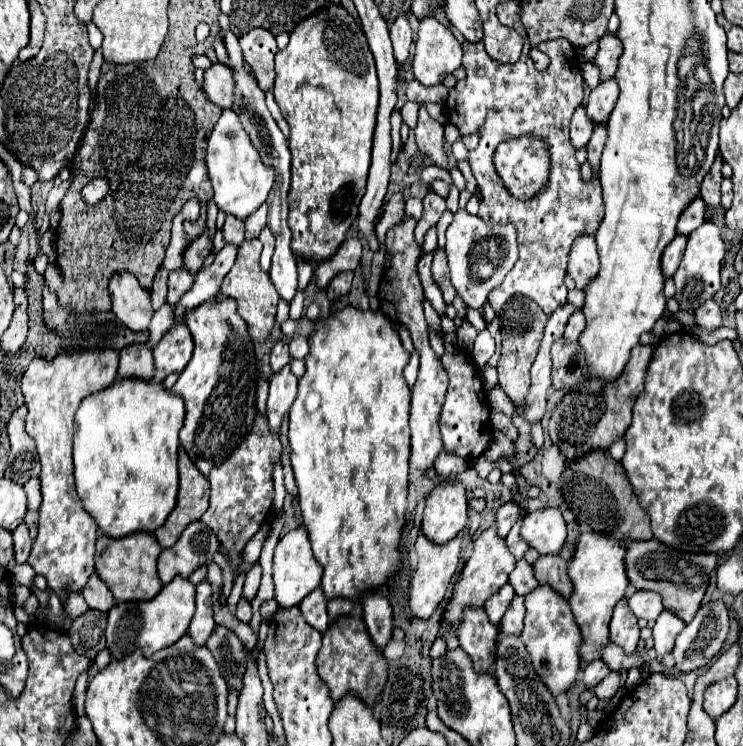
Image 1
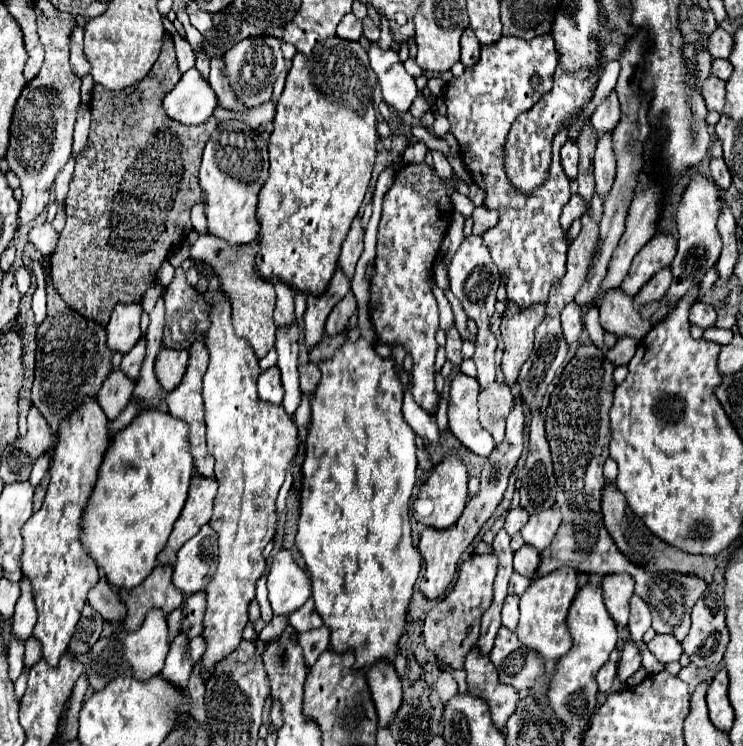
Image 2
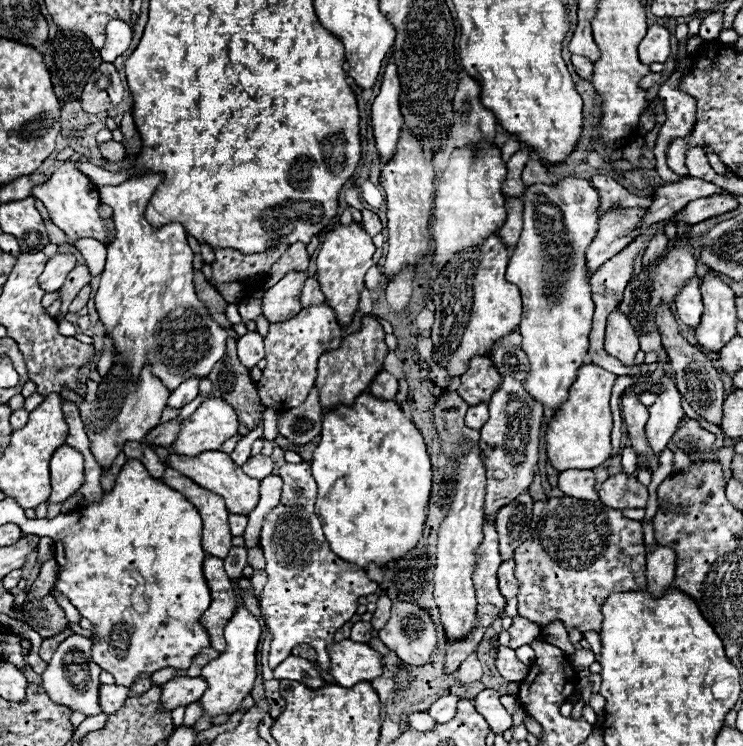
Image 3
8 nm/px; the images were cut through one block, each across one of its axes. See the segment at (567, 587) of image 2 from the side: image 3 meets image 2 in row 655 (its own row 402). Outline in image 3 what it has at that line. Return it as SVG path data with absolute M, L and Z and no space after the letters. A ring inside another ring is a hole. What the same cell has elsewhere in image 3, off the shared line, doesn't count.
M566 176L564 180L552 186L546 184L528 186L522 194L522 202L524 202L524 214L522 214L524 230L514 248L514 254L510 256L506 278L508 282L520 288L524 304L522 322L518 326L520 334L524 336L522 350L528 354L530 360L530 372L524 380L524 388L530 392L534 400L542 402L544 408L558 412L560 406L568 400L568 388L572 386L576 370L582 366L582 360L588 354L588 334L592 328L594 302L590 298L584 252L592 242L598 226L598 214L596 214L598 192L588 184L588 180Z

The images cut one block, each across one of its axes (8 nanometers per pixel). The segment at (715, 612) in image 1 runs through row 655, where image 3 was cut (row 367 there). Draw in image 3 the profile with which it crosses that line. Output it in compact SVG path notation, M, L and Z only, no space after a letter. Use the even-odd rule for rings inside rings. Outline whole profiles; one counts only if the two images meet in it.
M664 306L658 310L656 314L656 326L662 334L662 342L664 348L670 356L670 364L676 372L676 384L680 394L686 398L686 402L692 406L692 410L704 418L710 424L720 424L722 422L722 404L724 404L724 386L720 380L720 372L714 368L712 360L708 358L706 352L702 352L698 346L688 344L680 334L678 334L678 326L676 326L676 318L670 310L664 310Z

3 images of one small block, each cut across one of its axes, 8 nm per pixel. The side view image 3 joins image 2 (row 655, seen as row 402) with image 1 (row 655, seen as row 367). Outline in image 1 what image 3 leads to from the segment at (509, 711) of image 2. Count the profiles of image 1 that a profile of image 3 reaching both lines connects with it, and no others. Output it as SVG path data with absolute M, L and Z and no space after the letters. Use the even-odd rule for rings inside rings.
M464 608L456 638L460 648L472 658L476 672L494 672L498 626L490 624L484 608Z

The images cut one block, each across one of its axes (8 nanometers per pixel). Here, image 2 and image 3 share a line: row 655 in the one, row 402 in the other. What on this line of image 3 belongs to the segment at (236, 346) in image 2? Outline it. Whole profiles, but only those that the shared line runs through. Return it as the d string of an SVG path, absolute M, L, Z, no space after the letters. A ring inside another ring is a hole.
M210 396L182 422L182 430L172 444L172 450L182 456L196 456L204 450L220 450L220 446L236 434L236 410L226 400Z

